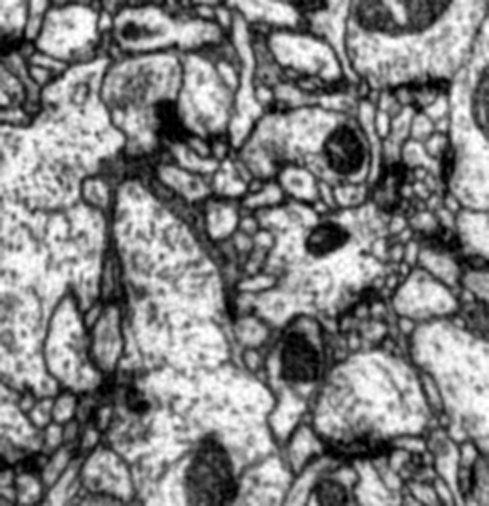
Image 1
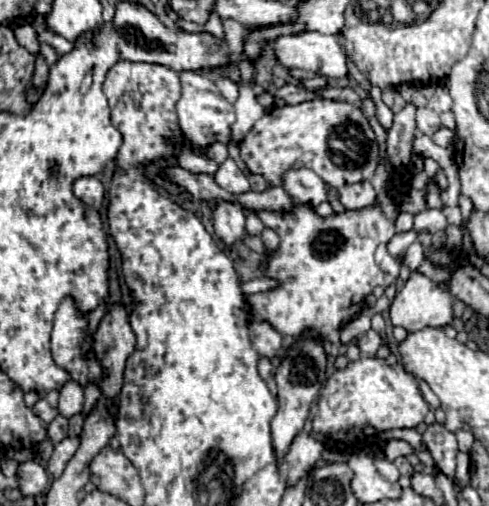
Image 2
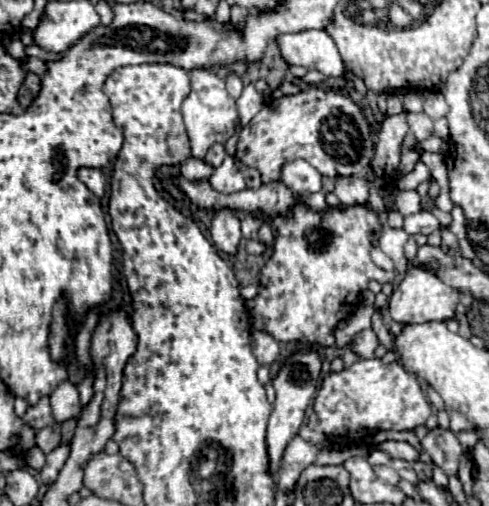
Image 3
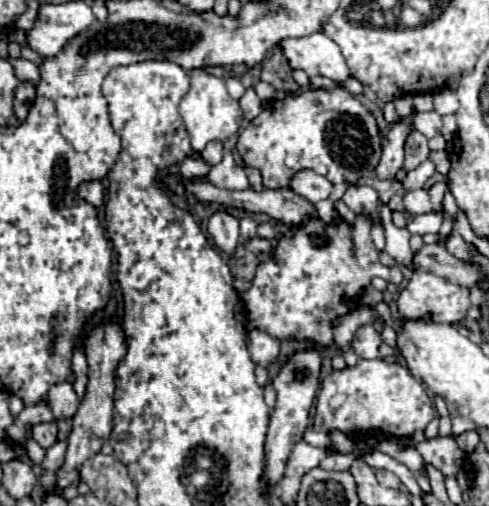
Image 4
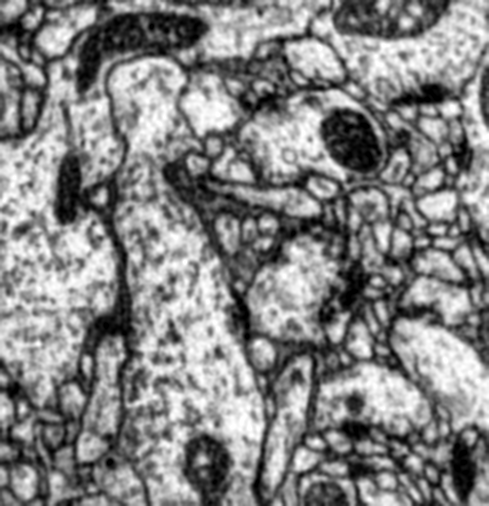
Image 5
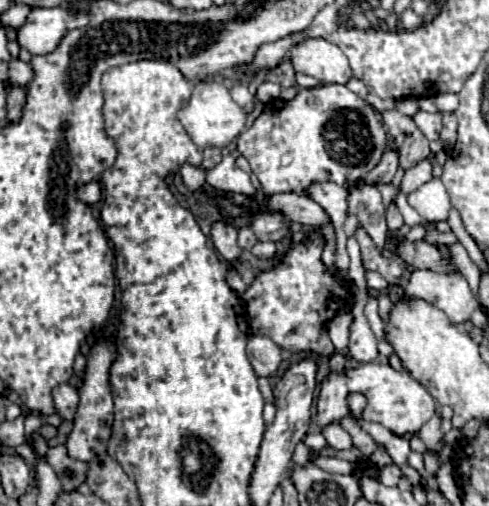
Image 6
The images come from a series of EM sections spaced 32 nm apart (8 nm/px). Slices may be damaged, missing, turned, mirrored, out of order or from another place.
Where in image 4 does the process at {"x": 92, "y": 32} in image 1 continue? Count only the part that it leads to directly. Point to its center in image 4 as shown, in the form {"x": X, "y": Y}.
{"x": 56, "y": 25}

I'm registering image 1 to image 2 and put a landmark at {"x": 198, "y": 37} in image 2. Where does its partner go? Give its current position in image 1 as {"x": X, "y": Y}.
{"x": 205, "y": 18}

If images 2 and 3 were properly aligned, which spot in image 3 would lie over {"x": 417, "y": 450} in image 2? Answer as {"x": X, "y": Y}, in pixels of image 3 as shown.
{"x": 419, "y": 453}

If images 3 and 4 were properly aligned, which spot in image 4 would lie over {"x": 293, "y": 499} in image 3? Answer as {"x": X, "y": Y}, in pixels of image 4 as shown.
{"x": 298, "y": 503}

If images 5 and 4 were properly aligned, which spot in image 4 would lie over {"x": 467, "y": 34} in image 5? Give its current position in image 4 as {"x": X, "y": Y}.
{"x": 471, "y": 29}

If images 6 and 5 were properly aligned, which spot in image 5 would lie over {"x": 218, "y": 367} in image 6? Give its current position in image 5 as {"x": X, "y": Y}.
{"x": 220, "y": 370}

